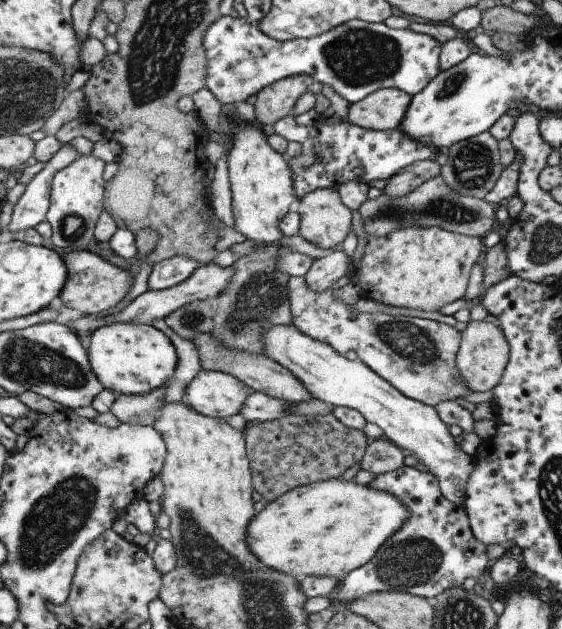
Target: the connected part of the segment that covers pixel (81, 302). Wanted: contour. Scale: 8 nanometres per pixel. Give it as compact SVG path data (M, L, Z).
M87 249L75 250L75 252L67 251L67 254L63 255L63 260L69 268L69 278L63 286L63 292L59 294L59 300L67 308L79 310L85 315L94 316L109 308L115 308L131 292L131 288L135 284L135 278L129 269L113 266L107 260L103 260L101 256Z

